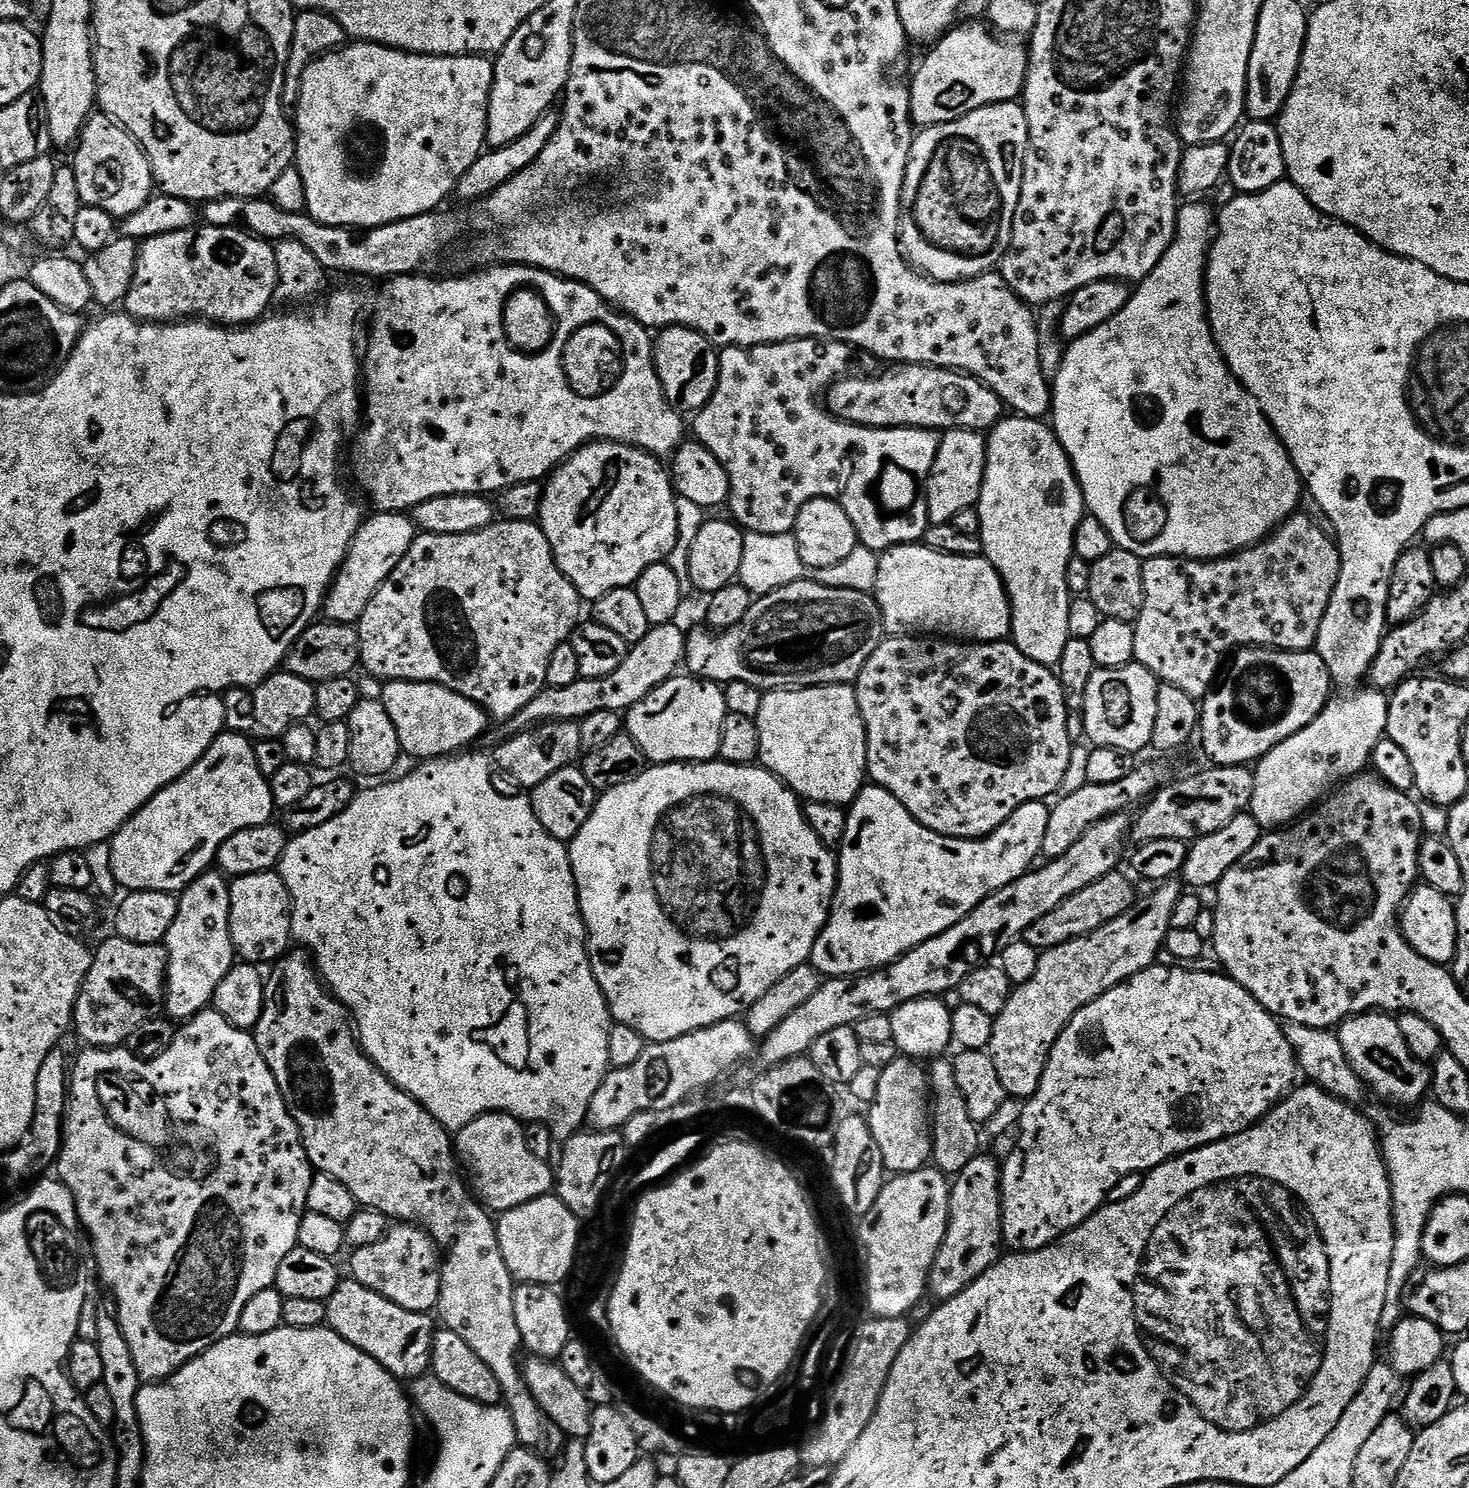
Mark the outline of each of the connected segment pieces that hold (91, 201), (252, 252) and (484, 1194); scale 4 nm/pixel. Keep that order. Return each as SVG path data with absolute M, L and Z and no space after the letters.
M93 114L80 132L75 145L74 167L78 178L81 205L98 206L106 214L122 222L130 214L138 214L154 194L152 167L140 144L128 131L121 128L111 116Z
M193 226L174 234L158 234L158 238L140 244L140 260L122 308L127 315L145 324L170 324L185 318L203 318L221 326L255 324L274 304L277 282L276 249L269 241L237 227Z
M488 1112L455 1135L457 1159L467 1172L471 1189L479 1203L493 1213L503 1214L526 1201L549 1195L555 1187L553 1167L530 1152L524 1129L521 1121L504 1112Z

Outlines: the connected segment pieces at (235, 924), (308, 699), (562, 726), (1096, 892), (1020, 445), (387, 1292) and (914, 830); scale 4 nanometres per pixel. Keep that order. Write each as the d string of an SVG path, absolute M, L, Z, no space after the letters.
M279 871L246 874L231 881L230 938L237 957L245 964L272 966L289 951L293 943L292 899Z
M277 670L252 688L230 688L224 693L224 727L249 740L279 740L295 724L313 719L316 685L287 670Z
M555 720L530 728L527 732L519 732L509 740L501 740L494 748L494 764L520 787L517 789L531 790L542 786L542 782L550 778L550 774L558 774L558 770L573 767L581 759L581 746L582 734L579 723L574 720Z
M1120 870L1111 872L1098 878L1098 882L1086 886L1086 890L1078 890L1078 894L1066 898L1066 902L1054 906L1050 914L1042 914L1042 918L1038 918L1034 926L1024 931L1022 939L1040 952L1045 952L1074 938L1089 936L1094 930L1106 926L1106 922L1114 922L1114 918L1126 914L1138 900L1136 888L1132 885L1133 877L1123 876L1122 873Z
M1005 415L987 433L986 439L986 474L978 505L983 555L998 570L1012 607L1011 643L1026 658L1054 666L1062 658L1062 650L1066 650L1070 638L1070 606L1074 597L1066 586L1066 566L1073 558L1074 530L1078 530L1078 522L1086 514L1084 495L1060 439L1043 419Z
M411 1222L397 1223L389 1227L382 1242L362 1246L351 1255L351 1279L374 1290L374 1294L382 1294L382 1298L390 1298L402 1310L431 1313L439 1305L442 1253L423 1228Z
M869 783L860 789L860 793L847 809L847 814L846 838L842 838L842 846L838 849L836 896L832 899L832 908L828 911L826 926L820 931L820 936L814 942L814 950L810 961L812 967L816 968L821 977L824 978L858 976L877 968L885 968L886 965L893 964L896 961L898 955L896 936L916 936L915 938L937 936L946 930L950 930L950 926L962 922L962 918L966 918L966 914L973 912L984 899L993 896L996 892L1001 892L1003 888L1010 886L1010 882L1022 878L1024 873L1041 859L1042 838L1046 838L1046 822L1050 822L1049 805L1043 800L1035 800L1034 802L1026 802L1018 810L1014 810L1014 814L1010 814L1010 818L1006 818L1006 822L1002 822L1002 826L998 826L981 840L959 840L953 836L943 836L926 826L922 826L912 817L910 810L906 810L906 806L902 806L902 802L898 802L898 798L894 798L894 794L890 794L874 783Z

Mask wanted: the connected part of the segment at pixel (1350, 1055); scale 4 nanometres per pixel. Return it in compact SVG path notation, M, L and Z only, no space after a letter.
M1373 1010L1360 1016L1350 1016L1339 1025L1338 1035L1350 1066L1354 1066L1356 1073L1375 1095L1376 1092L1380 1095L1377 1097L1381 1101L1392 1106L1416 1106L1429 1095L1432 1082L1429 1065L1410 1054L1406 1038L1402 1038L1400 1021L1395 1015Z

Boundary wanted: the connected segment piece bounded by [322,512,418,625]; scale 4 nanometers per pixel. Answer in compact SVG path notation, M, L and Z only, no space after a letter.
M376 512L361 523L352 545L348 548L348 557L340 563L332 586L324 597L323 615L334 624L355 625L366 614L366 606L374 594L390 578L392 571L406 558L418 529L412 522L411 515L403 512Z

